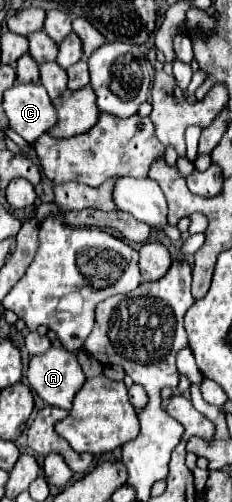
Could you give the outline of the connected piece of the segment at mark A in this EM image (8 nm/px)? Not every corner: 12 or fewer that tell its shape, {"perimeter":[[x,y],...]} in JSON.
{"perimeter":[[73,352],[31,358],[27,380],[45,404],[69,410],[85,374]]}

